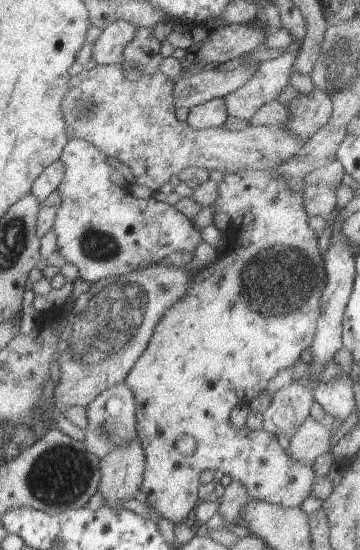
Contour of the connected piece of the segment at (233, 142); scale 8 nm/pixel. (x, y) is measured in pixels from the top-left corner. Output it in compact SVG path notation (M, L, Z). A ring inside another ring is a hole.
M138 27L135 38L125 46L122 61L111 65L89 65L81 72L69 78L69 90L61 102L61 112L65 120L65 130L69 139L83 139L99 148L107 157L113 156L127 164L135 176L135 182L147 186L155 193L163 184L170 182L183 168L199 166L208 171L217 170L223 175L246 171L271 171L285 160L299 154L303 140L289 134L287 130L272 126L248 125L245 129L234 130L232 127L211 127L195 130L187 121L177 120L173 104L173 88L176 80L161 72L163 56L159 52L161 43L153 36L152 27ZM128 61L141 68L141 78L127 80L122 64Z

